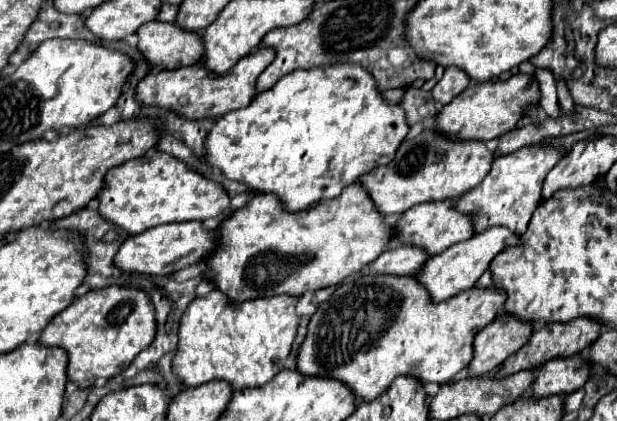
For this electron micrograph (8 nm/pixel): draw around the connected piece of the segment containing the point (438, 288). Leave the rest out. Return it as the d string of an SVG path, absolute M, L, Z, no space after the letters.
M493 226L493 228L489 228L489 230L481 232L481 234L471 236L465 242L449 246L445 252L441 252L441 254L433 256L431 260L427 260L419 280L429 290L429 294L433 296L435 302L447 300L447 298L451 298L451 296L455 296L455 294L459 294L463 290L473 288L475 282L479 280L479 276L489 268L491 260L499 252L503 252L507 246L519 246L519 244L521 244L521 238L517 234L511 234L509 228Z

